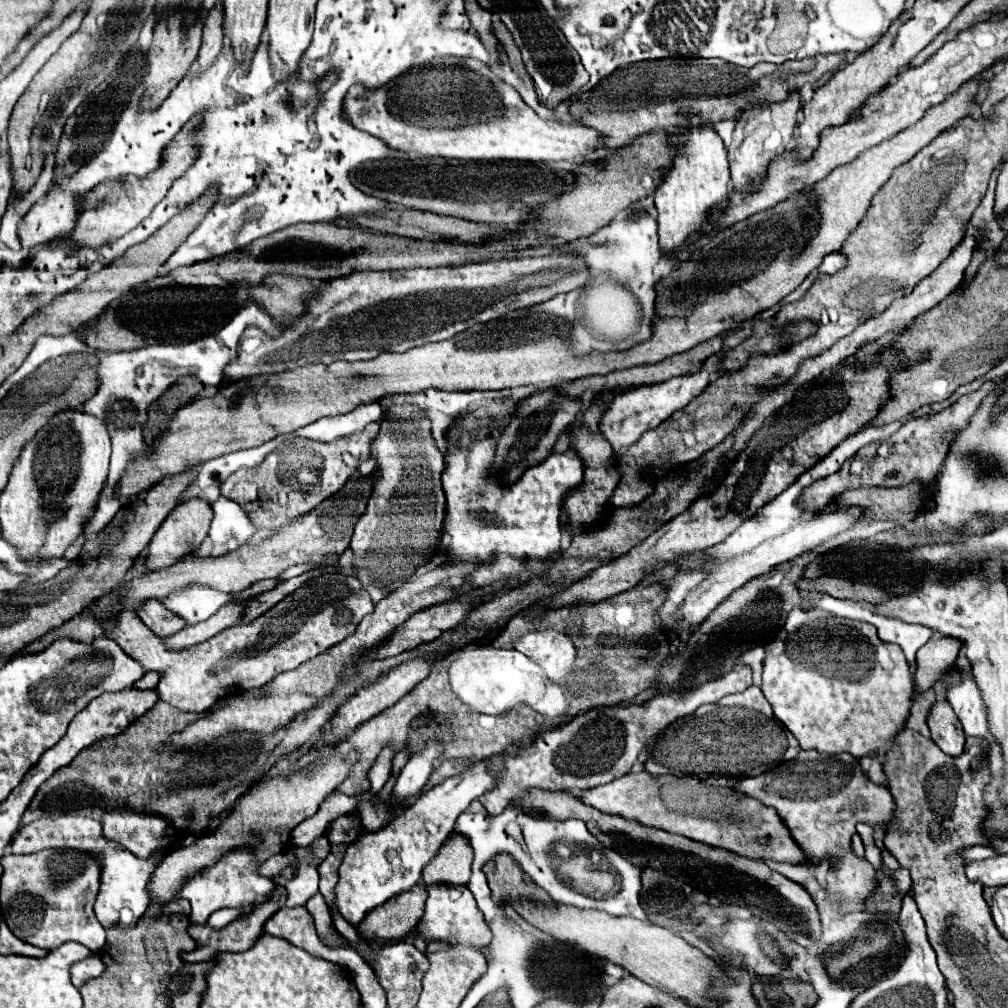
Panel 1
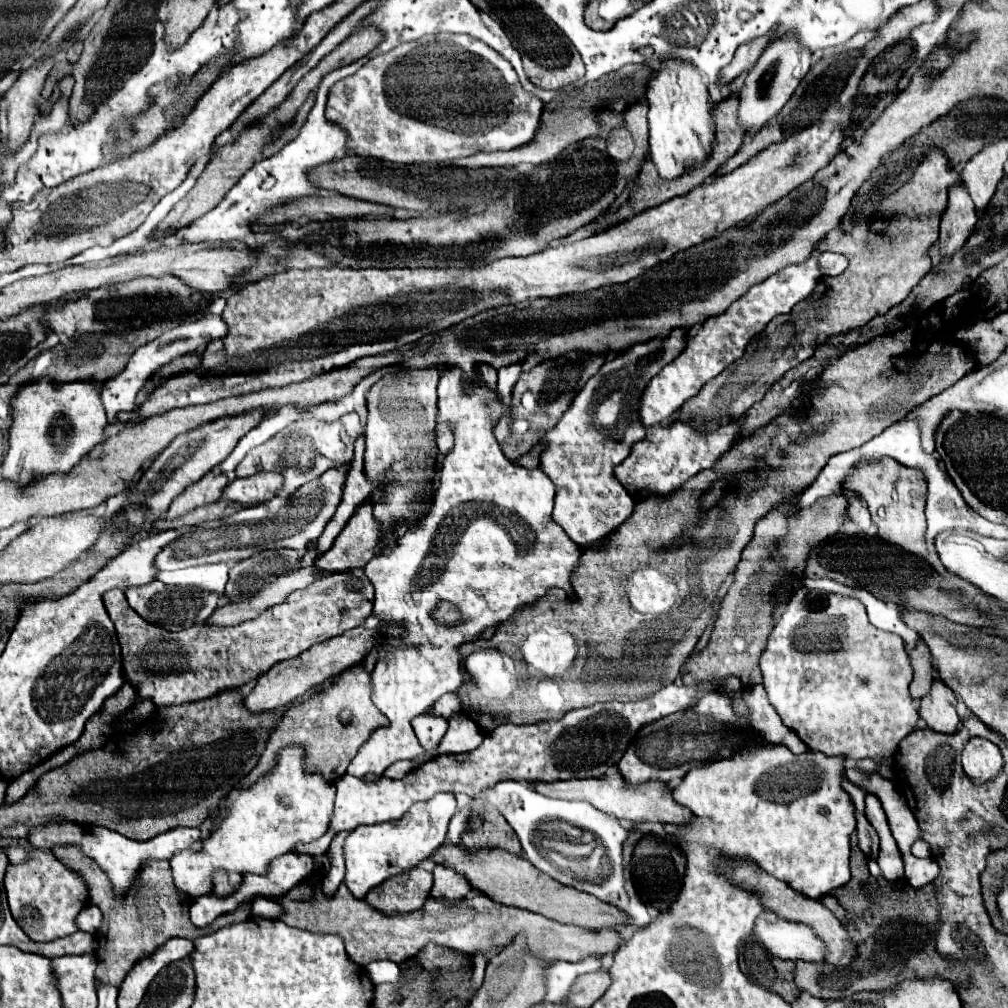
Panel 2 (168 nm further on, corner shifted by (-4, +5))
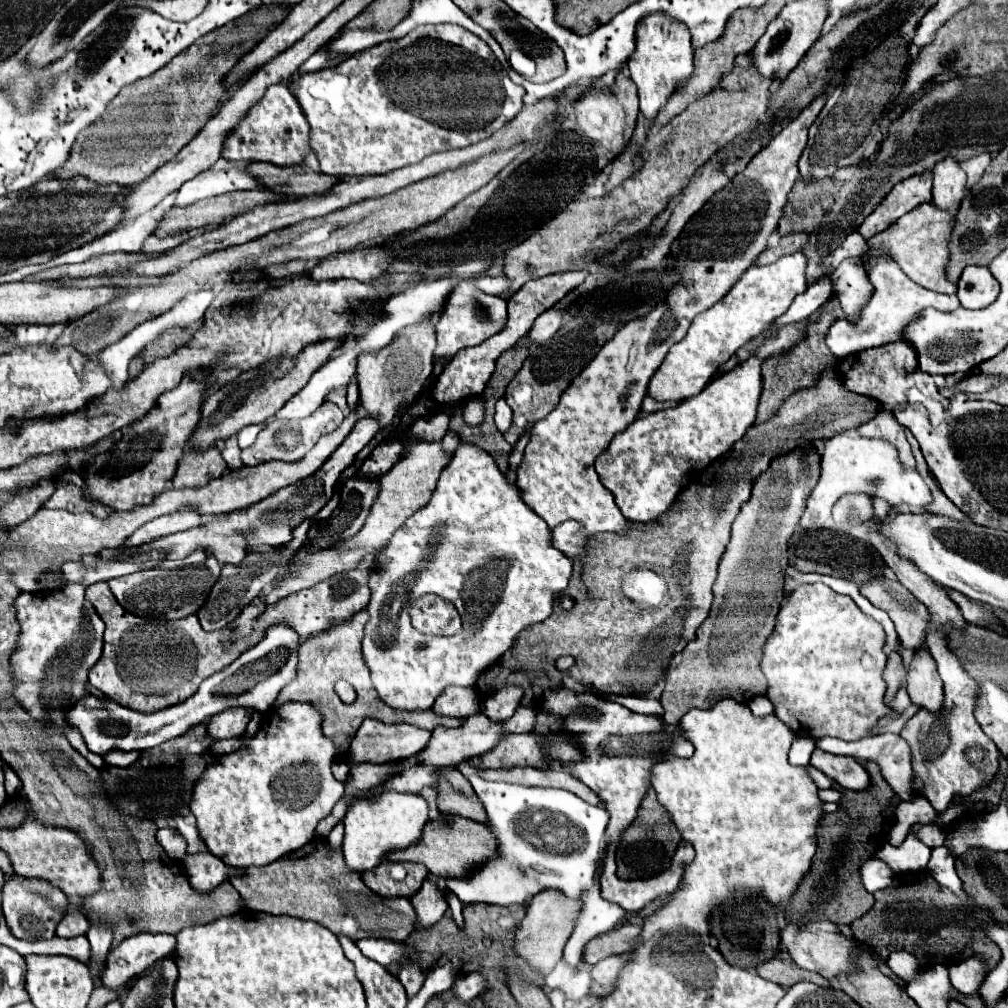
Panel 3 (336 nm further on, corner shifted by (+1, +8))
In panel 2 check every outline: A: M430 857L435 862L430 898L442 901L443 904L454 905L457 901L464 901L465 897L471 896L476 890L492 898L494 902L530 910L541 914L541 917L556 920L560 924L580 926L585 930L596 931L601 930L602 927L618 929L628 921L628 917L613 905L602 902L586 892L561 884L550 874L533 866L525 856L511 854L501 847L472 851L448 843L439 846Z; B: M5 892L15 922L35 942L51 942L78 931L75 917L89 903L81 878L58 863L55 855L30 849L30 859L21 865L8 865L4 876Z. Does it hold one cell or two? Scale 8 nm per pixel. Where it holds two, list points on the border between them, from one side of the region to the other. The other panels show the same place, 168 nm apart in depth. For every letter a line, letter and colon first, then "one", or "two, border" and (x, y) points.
A: two, border (435, 865), (439, 864), (454, 869), (473, 890)
B: one

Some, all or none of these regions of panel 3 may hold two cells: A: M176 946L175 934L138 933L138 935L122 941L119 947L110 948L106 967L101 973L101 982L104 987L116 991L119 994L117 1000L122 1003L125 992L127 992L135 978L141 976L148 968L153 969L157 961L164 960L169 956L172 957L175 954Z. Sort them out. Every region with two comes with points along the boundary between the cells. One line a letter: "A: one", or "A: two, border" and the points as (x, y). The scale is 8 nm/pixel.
A: one

